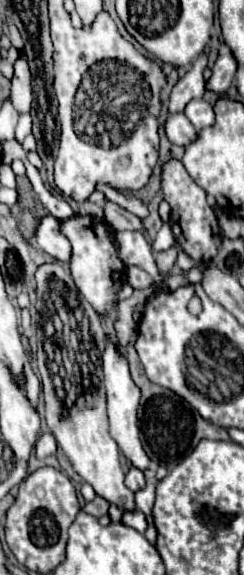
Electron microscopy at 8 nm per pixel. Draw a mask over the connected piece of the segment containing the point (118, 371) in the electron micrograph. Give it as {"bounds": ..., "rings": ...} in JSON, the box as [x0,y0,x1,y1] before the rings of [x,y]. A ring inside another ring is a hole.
{"bounds":[102,343,150,471],"rings":[[[106,343],[106,351],[102,357],[102,367],[104,367],[104,379],[106,379],[106,397],[108,397],[108,419],[110,419],[110,435],[118,443],[120,451],[132,461],[132,465],[140,471],[150,469],[150,459],[142,449],[140,443],[140,429],[138,429],[138,403],[140,403],[140,389],[134,385],[130,371],[128,371],[128,361],[124,355],[120,355],[118,347],[112,343]]]}

